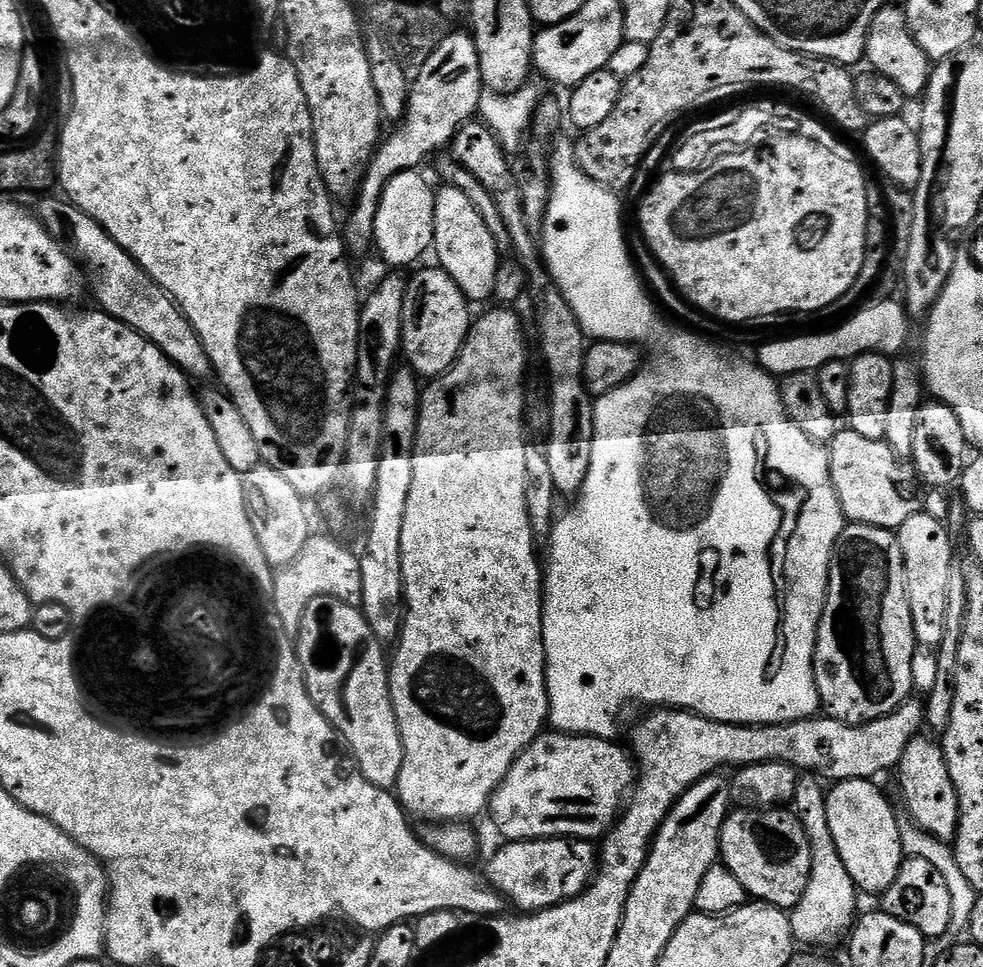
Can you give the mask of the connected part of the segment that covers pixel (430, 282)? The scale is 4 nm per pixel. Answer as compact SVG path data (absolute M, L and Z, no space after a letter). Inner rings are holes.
M439 266L424 268L408 280L400 338L403 359L408 359L407 367L417 377L439 378L451 370L474 323L473 313L468 313L468 308L470 302L462 290L458 290L454 278Z

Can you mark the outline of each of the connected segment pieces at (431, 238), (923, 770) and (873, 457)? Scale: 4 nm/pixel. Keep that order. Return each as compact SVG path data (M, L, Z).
M409 170L398 174L384 188L384 193L378 206L376 219L375 251L388 264L393 264L393 269L404 270L407 264L420 260L424 255L429 255L436 239L434 226L434 206L436 205L436 192L426 181L420 177L421 173Z
M919 734L906 746L898 765L900 772L900 792L904 795L904 804L908 807L907 819L926 834L943 842L956 839L960 807L958 806L958 790L954 790L954 782L950 778L950 766L944 757L943 747L936 744L927 735Z
M851 430L837 431L828 448L828 461L845 521L895 530L910 514L918 514L924 507L925 489L916 476L916 469L909 461L900 460L885 440L862 438L862 434Z

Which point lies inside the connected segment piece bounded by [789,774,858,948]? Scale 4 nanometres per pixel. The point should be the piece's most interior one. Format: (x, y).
(826, 912)

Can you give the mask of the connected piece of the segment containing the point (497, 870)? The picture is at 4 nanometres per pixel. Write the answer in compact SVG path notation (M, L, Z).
M552 837L507 841L502 846L489 860L482 874L492 888L524 914L540 912L580 896L591 884L598 867L598 850L589 840Z

